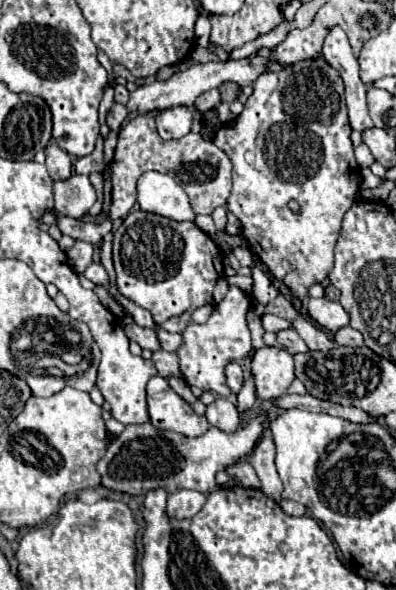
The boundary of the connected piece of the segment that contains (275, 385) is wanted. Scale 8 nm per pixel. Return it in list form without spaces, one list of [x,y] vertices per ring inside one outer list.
[[[264,346],[252,354],[252,376],[256,384],[256,396],[262,400],[274,400],[284,396],[294,380],[292,356],[276,346]]]

